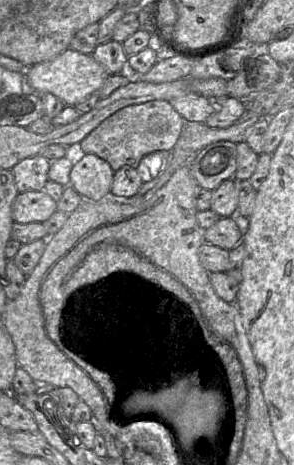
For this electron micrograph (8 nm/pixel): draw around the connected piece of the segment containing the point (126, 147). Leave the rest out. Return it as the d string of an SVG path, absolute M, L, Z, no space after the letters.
M153 100L126 106L101 122L81 142L83 153L106 160L113 171L123 166L137 169L146 155L156 151L171 151L180 136L185 119L167 100Z

